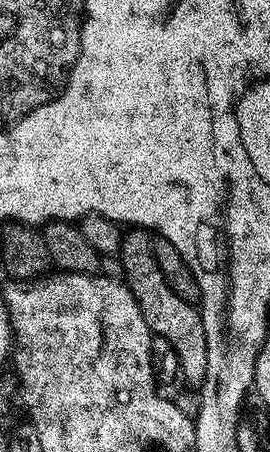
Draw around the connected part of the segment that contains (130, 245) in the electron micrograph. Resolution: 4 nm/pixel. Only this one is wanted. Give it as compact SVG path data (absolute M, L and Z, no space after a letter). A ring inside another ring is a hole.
M130 228L122 235L120 257L124 264L124 284L132 292L151 335L168 340L172 352L180 356L180 368L188 380L200 380L208 372L208 340L204 336L204 320L193 302L180 300L168 284L160 264L156 264L154 238L145 230Z

